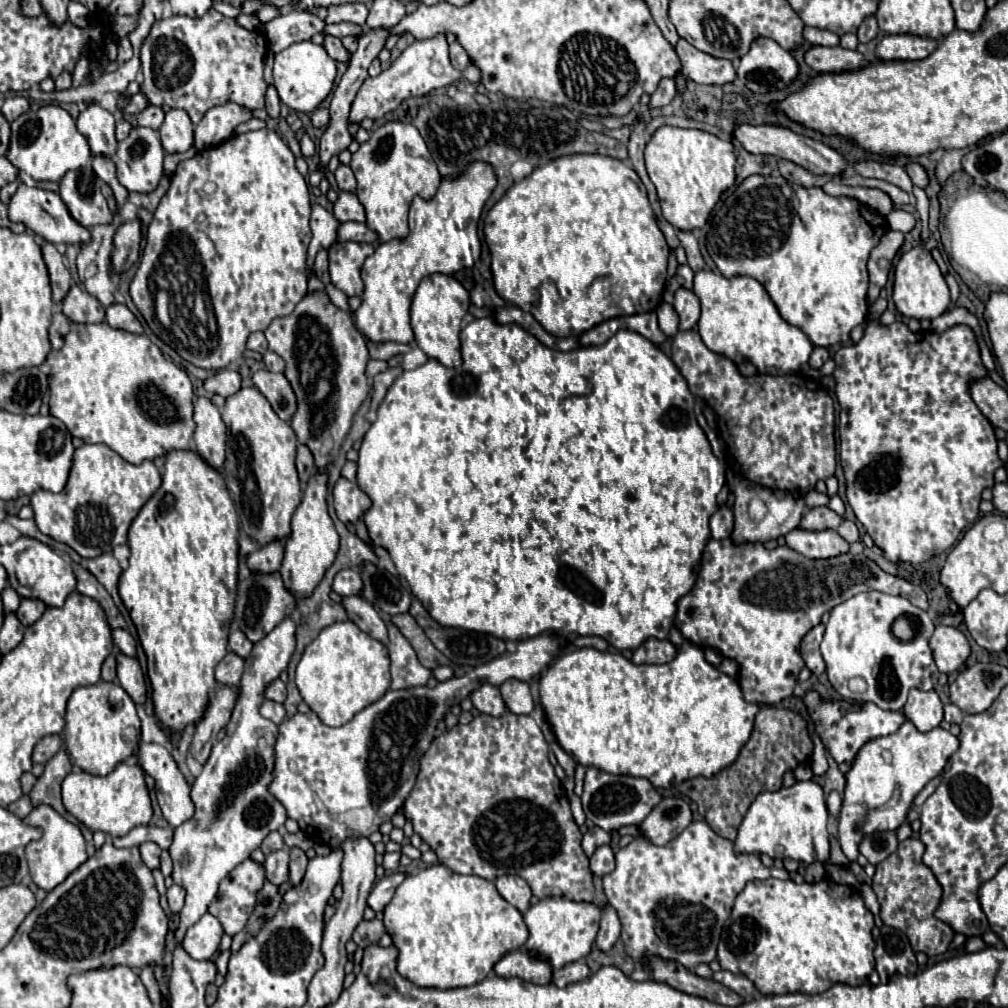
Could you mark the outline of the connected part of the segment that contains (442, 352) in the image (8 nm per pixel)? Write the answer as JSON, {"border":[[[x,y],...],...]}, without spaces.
{"border":[[[430,275],[422,279],[420,287],[414,293],[412,299],[412,331],[416,345],[430,357],[440,361],[446,367],[458,367],[462,363],[460,357],[460,325],[470,307],[470,295],[468,291],[450,275]]]}

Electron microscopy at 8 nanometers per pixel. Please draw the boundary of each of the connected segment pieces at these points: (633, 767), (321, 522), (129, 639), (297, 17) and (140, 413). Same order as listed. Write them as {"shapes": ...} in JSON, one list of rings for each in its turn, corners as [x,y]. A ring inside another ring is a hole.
{"shapes":[[[[684,641],[680,647],[680,653],[676,655],[674,661],[664,663],[664,665],[634,665],[620,653],[610,653],[610,651],[596,651],[592,647],[584,649],[570,649],[566,655],[560,655],[556,659],[556,665],[552,665],[546,675],[540,679],[540,705],[544,707],[544,713],[552,725],[552,731],[556,735],[556,741],[560,747],[570,755],[572,759],[584,767],[598,767],[602,771],[610,771],[614,775],[634,775],[634,777],[644,777],[648,779],[654,787],[658,789],[670,789],[674,785],[680,785],[682,781],[688,781],[692,777],[714,777],[718,771],[730,767],[734,759],[738,757],[738,751],[748,743],[752,729],[754,729],[754,717],[758,713],[758,703],[748,703],[742,697],[742,689],[734,677],[728,677],[722,673],[718,667],[710,665],[704,659],[704,653],[698,645]]],[[[316,471],[310,477],[304,491],[304,499],[292,517],[292,533],[286,539],[286,553],[284,553],[280,575],[282,575],[284,587],[294,595],[294,599],[306,599],[312,595],[312,591],[322,581],[326,569],[332,567],[340,547],[340,537],[328,515],[326,495],[328,495],[328,473]]],[[[114,629],[114,643],[118,645],[118,649],[128,655],[128,657],[136,657],[136,639],[126,631],[126,629]]],[[[290,9],[286,13],[280,13],[276,19],[264,25],[264,33],[270,43],[272,53],[280,53],[282,49],[290,47],[292,43],[310,41],[316,33],[322,33],[322,27],[326,23],[312,15],[310,11],[298,11]]],[[[108,323],[74,325],[64,339],[64,347],[50,351],[46,361],[52,367],[48,375],[50,415],[60,419],[72,437],[80,437],[84,443],[104,443],[134,465],[162,457],[172,449],[194,447],[196,425],[192,419],[194,391],[190,377],[164,359],[162,351],[146,335],[114,329]]]]}

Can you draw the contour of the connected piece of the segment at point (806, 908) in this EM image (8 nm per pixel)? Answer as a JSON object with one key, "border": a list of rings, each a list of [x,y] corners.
{"border":[[[830,879],[820,883],[794,883],[794,881],[752,881],[738,893],[734,909],[724,923],[718,961],[730,973],[746,975],[762,995],[782,993],[822,993],[834,983],[864,985],[874,971],[874,917],[864,905],[858,891],[848,885],[838,885]]]}

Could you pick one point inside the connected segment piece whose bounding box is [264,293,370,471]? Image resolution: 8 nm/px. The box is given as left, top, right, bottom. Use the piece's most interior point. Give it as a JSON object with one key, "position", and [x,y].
{"position":[325,354]}

